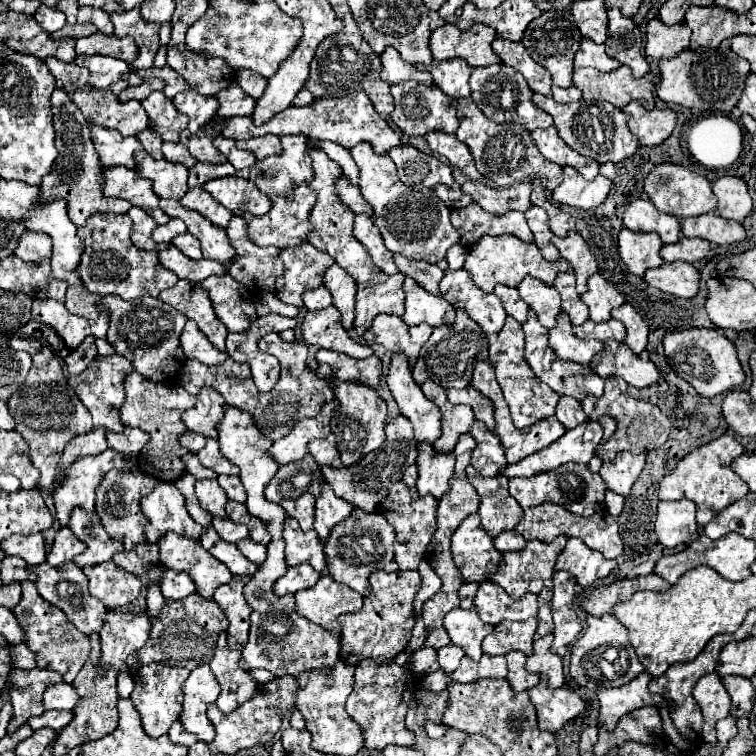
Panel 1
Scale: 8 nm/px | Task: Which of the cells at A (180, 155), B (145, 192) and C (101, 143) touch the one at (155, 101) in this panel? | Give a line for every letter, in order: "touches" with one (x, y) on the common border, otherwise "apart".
A: touches (171, 141)
B: apart
C: apart

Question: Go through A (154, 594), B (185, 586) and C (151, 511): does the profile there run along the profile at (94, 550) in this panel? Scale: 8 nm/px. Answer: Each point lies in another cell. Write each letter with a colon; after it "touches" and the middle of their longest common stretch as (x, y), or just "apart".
A: apart
B: apart
C: apart

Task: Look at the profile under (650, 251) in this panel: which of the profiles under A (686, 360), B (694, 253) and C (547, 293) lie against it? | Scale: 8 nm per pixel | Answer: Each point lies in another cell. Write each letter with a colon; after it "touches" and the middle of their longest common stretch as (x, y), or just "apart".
A: apart
B: touches (660, 254)
C: apart

